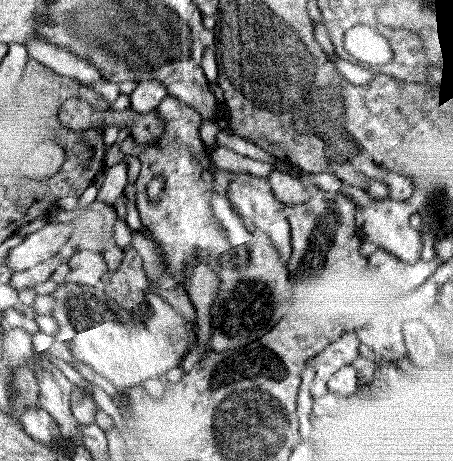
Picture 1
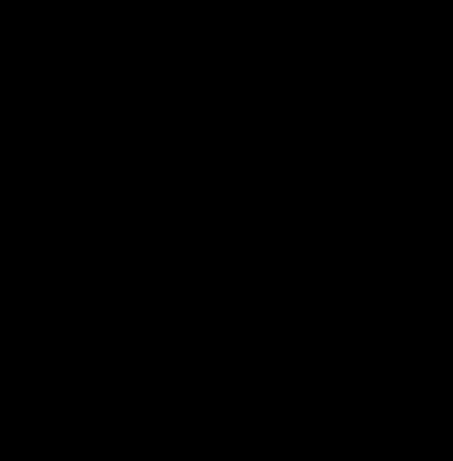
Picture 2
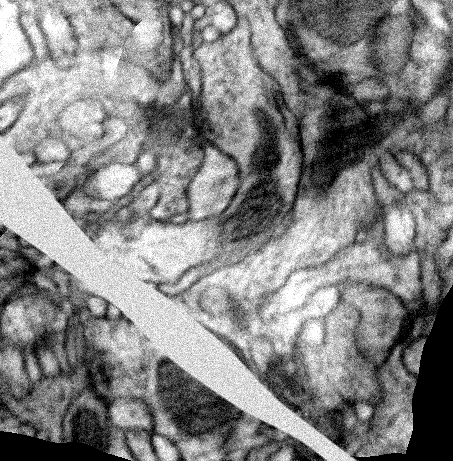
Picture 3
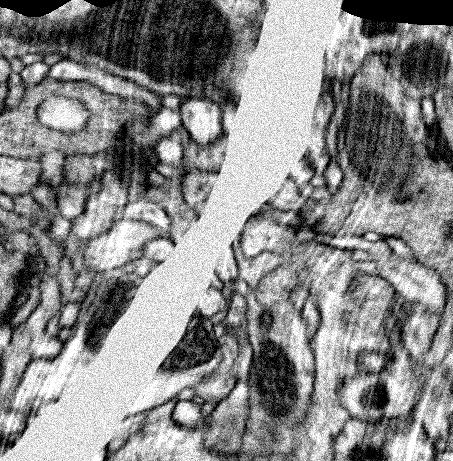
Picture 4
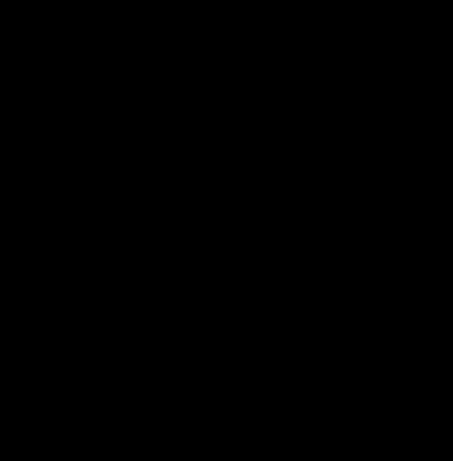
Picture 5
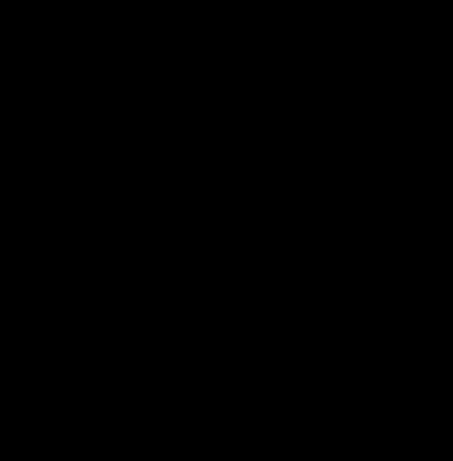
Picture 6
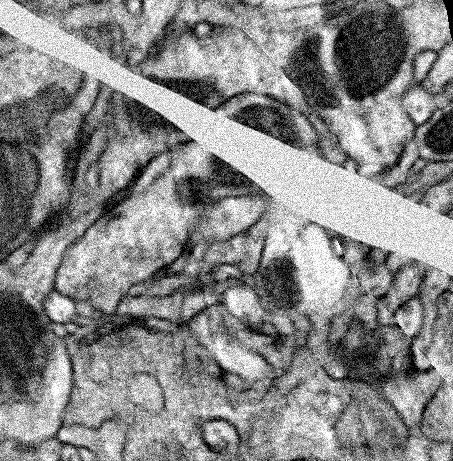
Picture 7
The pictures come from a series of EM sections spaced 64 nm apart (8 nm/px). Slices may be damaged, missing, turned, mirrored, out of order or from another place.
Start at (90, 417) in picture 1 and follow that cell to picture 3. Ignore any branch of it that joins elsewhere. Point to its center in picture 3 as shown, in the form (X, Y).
(30, 318)

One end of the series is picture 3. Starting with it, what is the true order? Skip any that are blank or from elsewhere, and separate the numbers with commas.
3, 7, 1, 4

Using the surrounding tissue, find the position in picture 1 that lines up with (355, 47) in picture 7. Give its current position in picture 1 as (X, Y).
(257, 409)

